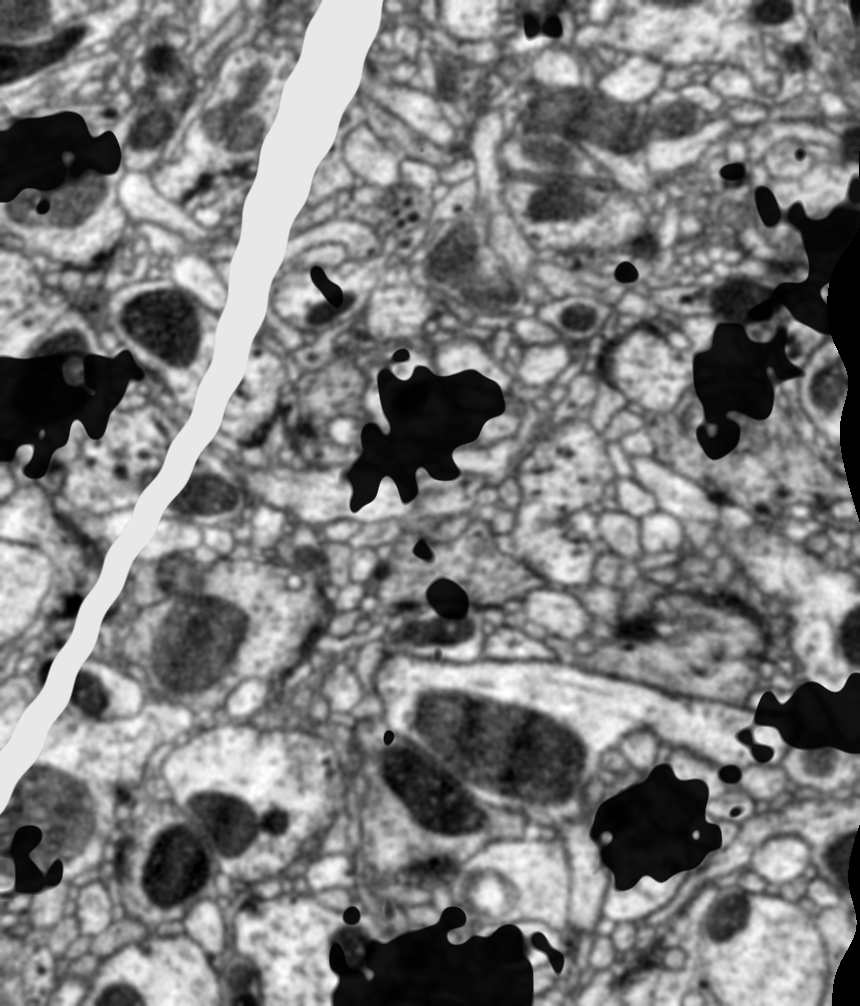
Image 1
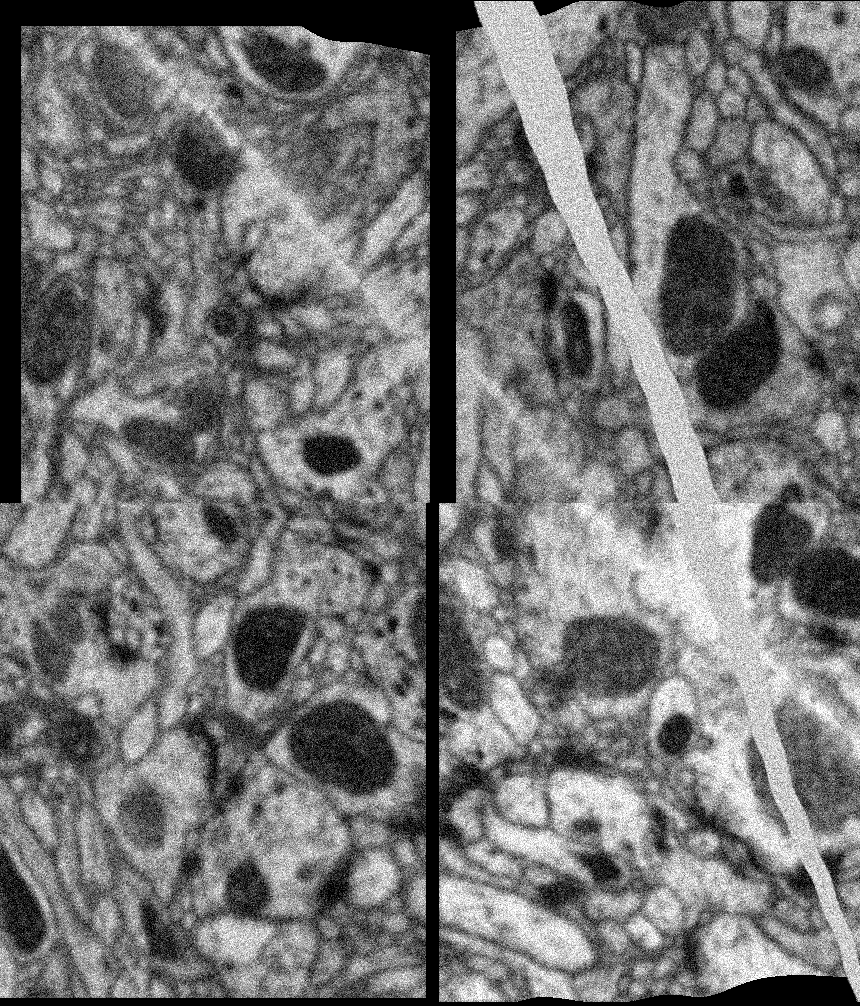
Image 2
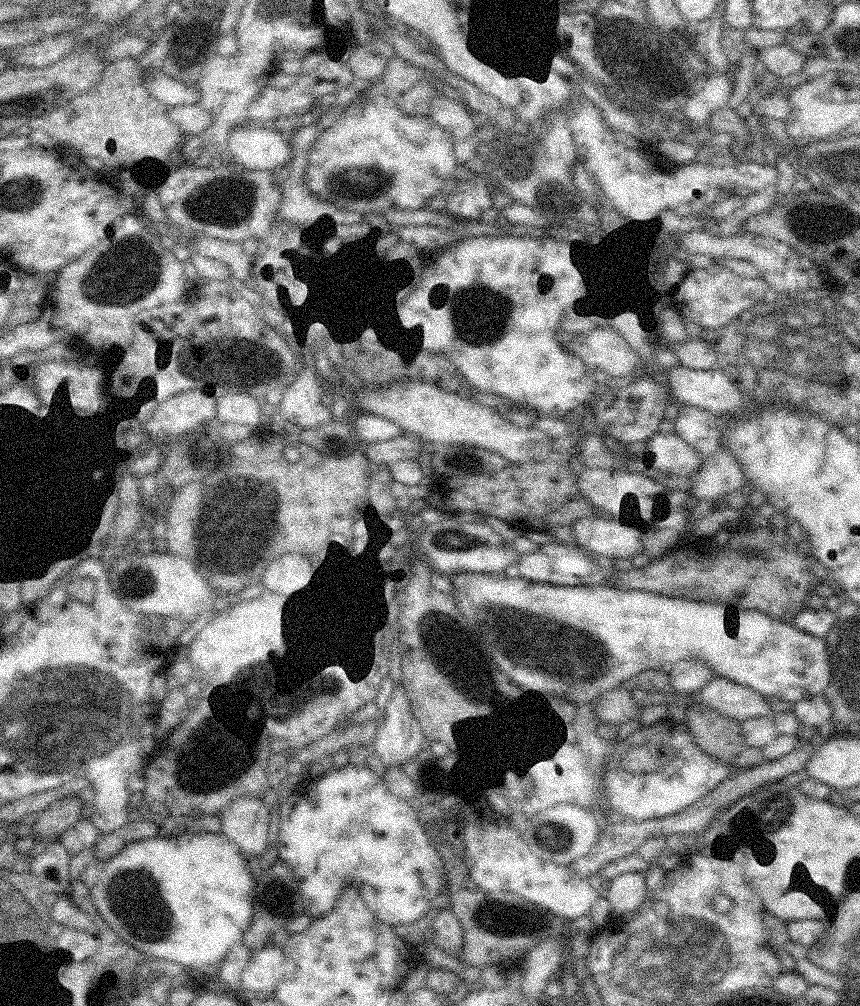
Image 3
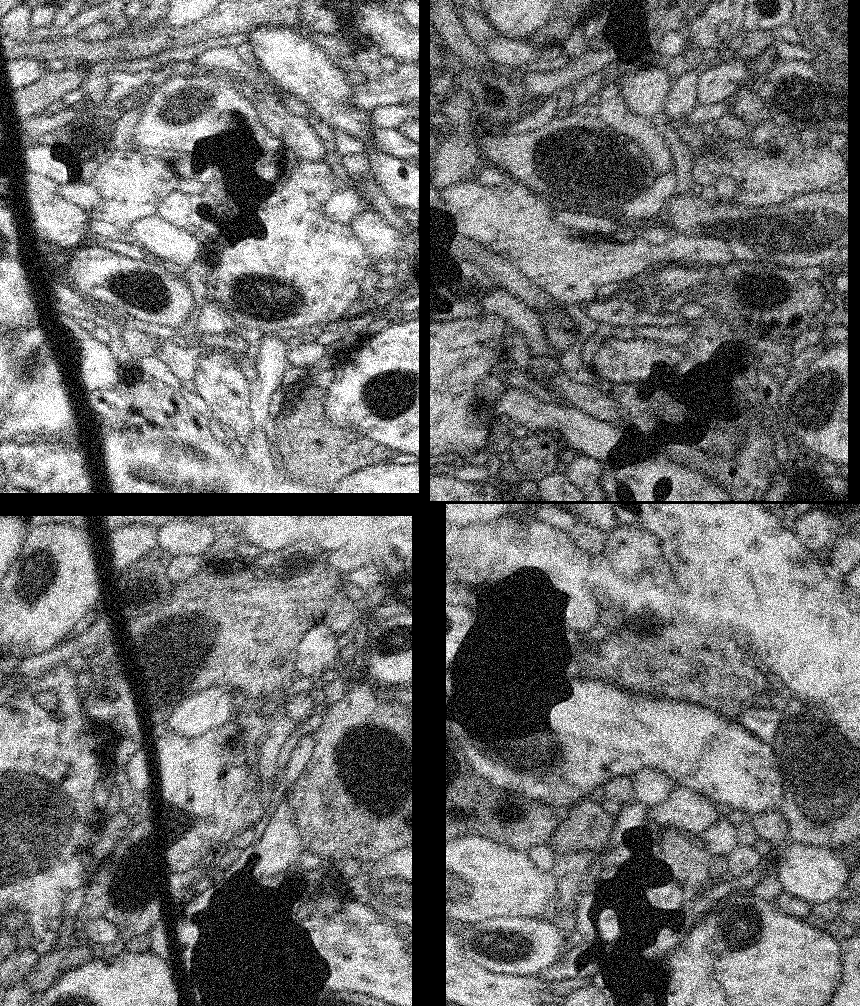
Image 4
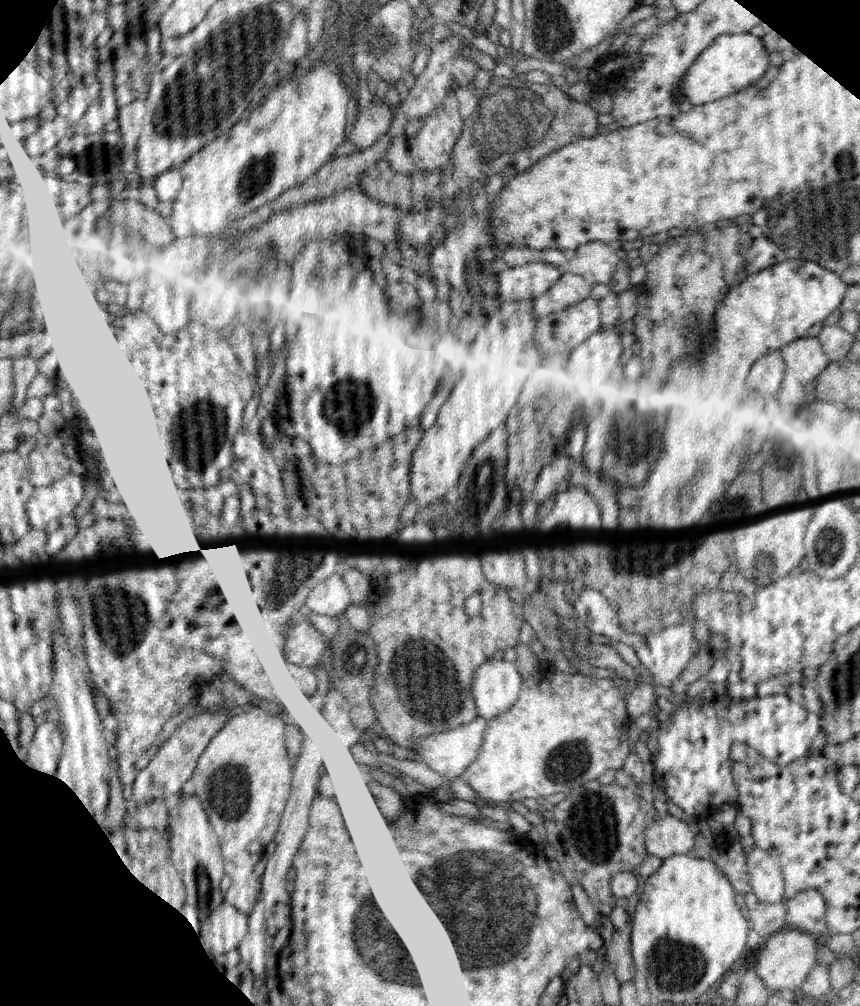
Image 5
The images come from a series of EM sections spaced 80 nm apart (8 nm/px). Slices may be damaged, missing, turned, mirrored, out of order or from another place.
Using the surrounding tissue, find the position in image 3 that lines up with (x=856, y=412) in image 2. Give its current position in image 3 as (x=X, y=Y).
(x=414, y=778)

